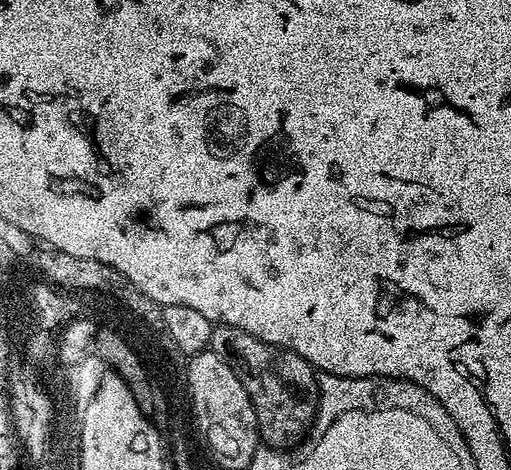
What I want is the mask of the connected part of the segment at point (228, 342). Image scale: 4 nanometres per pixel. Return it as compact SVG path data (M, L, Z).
M229 324L213 327L210 350L218 358L222 358L222 362L226 362L230 370L238 374L246 394L250 394L254 414L266 440L271 440L274 444L286 444L294 438L305 435L306 430L312 427L316 408L320 405L320 381L317 369L305 362L298 353L262 342L254 338L254 334L246 334L246 330L231 328Z

